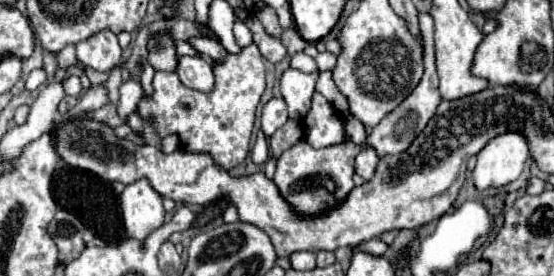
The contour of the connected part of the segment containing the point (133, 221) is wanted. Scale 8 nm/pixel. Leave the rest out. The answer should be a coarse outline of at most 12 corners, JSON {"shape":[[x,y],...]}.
{"shape":[[147,180],[125,186],[127,236],[147,238],[165,222],[161,196]]}

